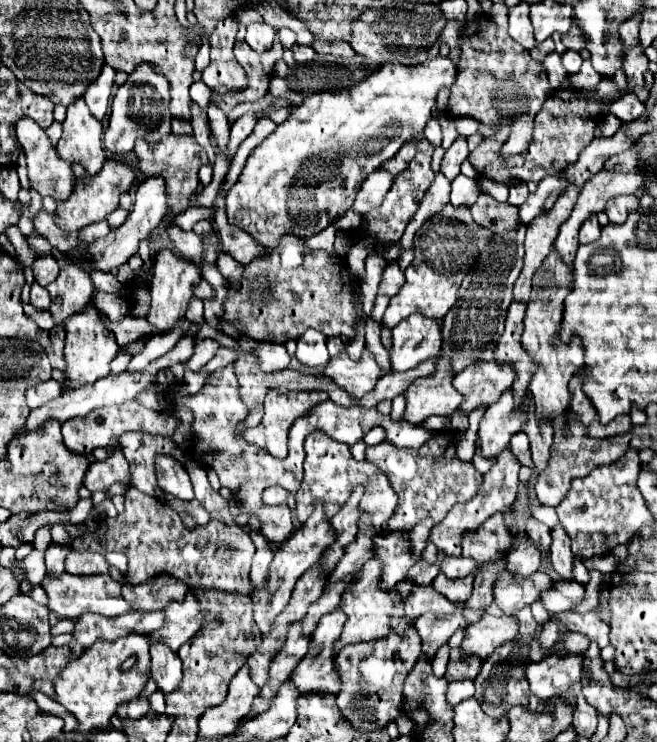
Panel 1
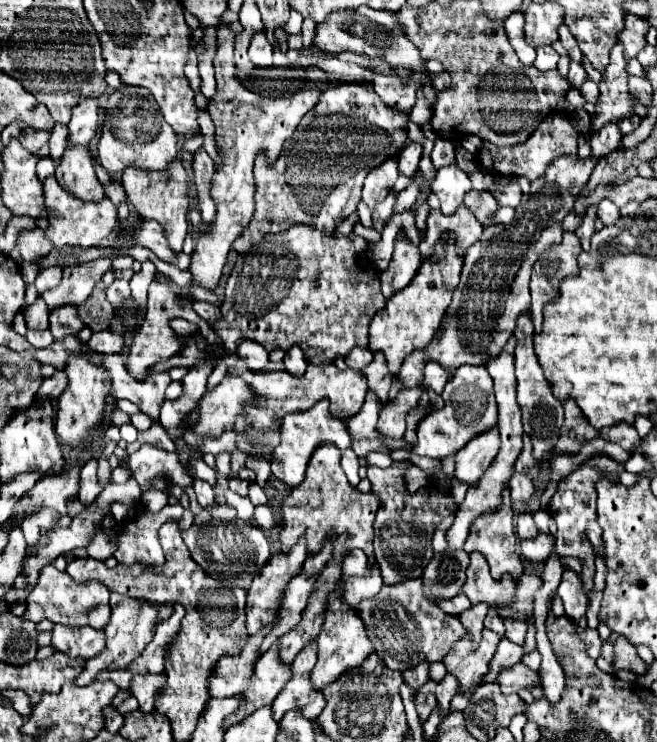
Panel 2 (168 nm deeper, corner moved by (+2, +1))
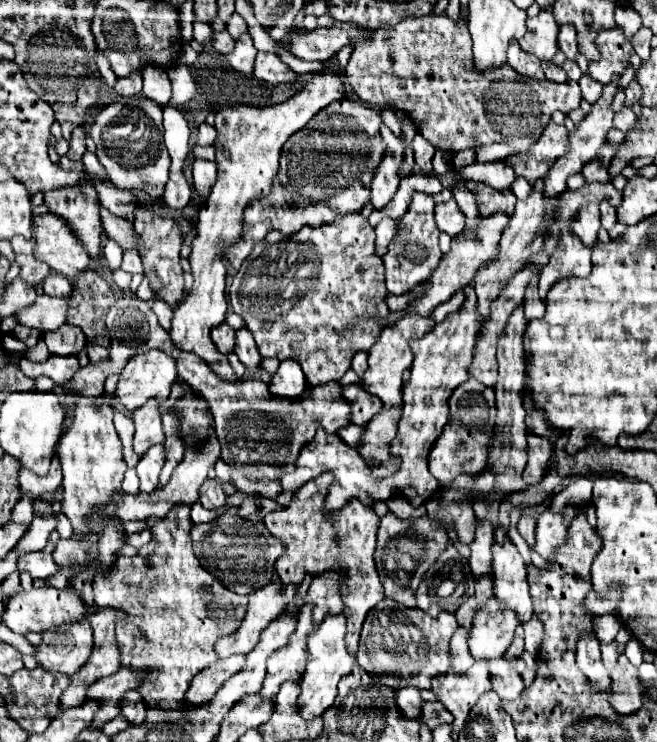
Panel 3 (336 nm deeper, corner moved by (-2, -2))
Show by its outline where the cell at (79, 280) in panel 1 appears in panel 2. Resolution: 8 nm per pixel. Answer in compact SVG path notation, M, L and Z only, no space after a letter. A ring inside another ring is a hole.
M72 305L54 309L50 313L50 331L56 341L62 341L66 335L76 335L82 327L84 327L84 323L78 317L76 307L72 307Z

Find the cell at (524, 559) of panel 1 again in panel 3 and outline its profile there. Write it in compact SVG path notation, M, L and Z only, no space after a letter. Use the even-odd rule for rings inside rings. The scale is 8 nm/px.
M566 506L562 512L554 514L550 510L544 510L538 516L538 526L536 526L536 544L532 550L536 550L542 558L554 560L558 548L566 540L566 528L570 522L570 516L574 516L574 510Z

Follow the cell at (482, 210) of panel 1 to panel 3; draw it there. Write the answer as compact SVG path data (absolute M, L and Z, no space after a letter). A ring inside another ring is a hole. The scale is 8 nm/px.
M460 182L460 184L454 186L454 200L458 202L460 210L462 210L468 218L480 216L480 212L478 212L478 204L476 204L476 198L474 198L474 194L464 186L464 182Z

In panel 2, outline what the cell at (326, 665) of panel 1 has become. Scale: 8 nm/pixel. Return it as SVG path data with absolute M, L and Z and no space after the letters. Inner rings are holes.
M296 675L286 683L284 691L272 703L274 721L280 723L284 713L290 709L302 709L302 713L306 713L306 717L316 719L322 713L324 705L326 705L326 699L324 699L322 691L314 691L314 687L310 685L310 677Z

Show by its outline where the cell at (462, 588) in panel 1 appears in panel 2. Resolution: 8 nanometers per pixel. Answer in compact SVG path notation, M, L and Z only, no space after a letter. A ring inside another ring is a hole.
M470 553L470 567L466 571L468 579L462 587L462 593L472 603L488 603L488 605L510 605L516 581L512 577L504 577L502 581L494 581L490 575L490 567L482 553Z

